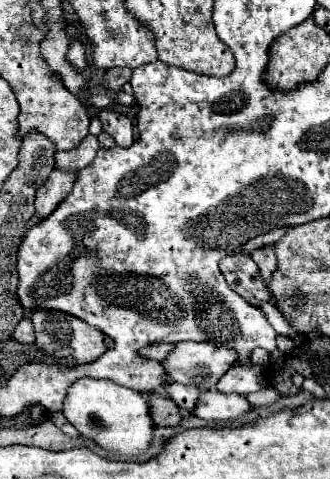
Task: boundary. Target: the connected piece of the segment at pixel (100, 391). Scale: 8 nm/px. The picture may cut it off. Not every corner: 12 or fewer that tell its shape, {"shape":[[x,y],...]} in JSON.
{"shape":[[75,380],[63,414],[79,434],[139,456],[153,422],[145,396]]}

